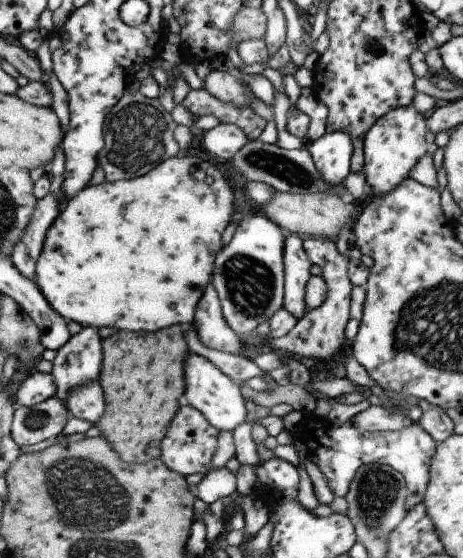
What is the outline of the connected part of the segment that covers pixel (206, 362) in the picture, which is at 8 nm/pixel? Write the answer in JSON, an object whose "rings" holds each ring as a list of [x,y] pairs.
{"rings":[[[192,353],[188,357],[188,401],[193,407],[199,408],[200,411],[208,417],[208,421],[222,431],[233,431],[235,434],[244,423],[252,421],[250,419],[250,409],[248,409],[247,399],[243,393],[243,387],[236,383],[230,375],[227,375],[217,367],[210,359],[204,355]]]}

